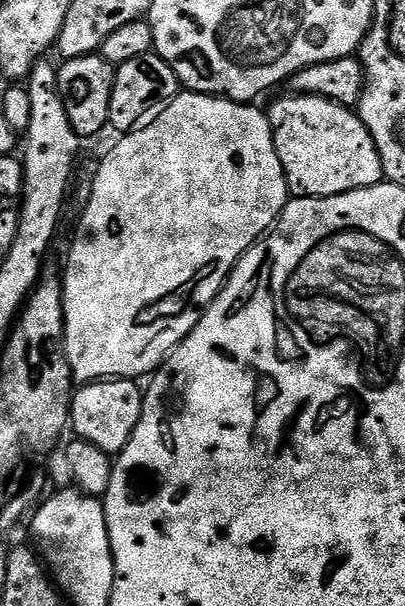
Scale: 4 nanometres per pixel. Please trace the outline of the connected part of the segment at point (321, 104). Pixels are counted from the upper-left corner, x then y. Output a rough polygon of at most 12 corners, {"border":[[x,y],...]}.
{"border":[[285,93],[267,107],[290,196],[374,187],[356,110]]}

